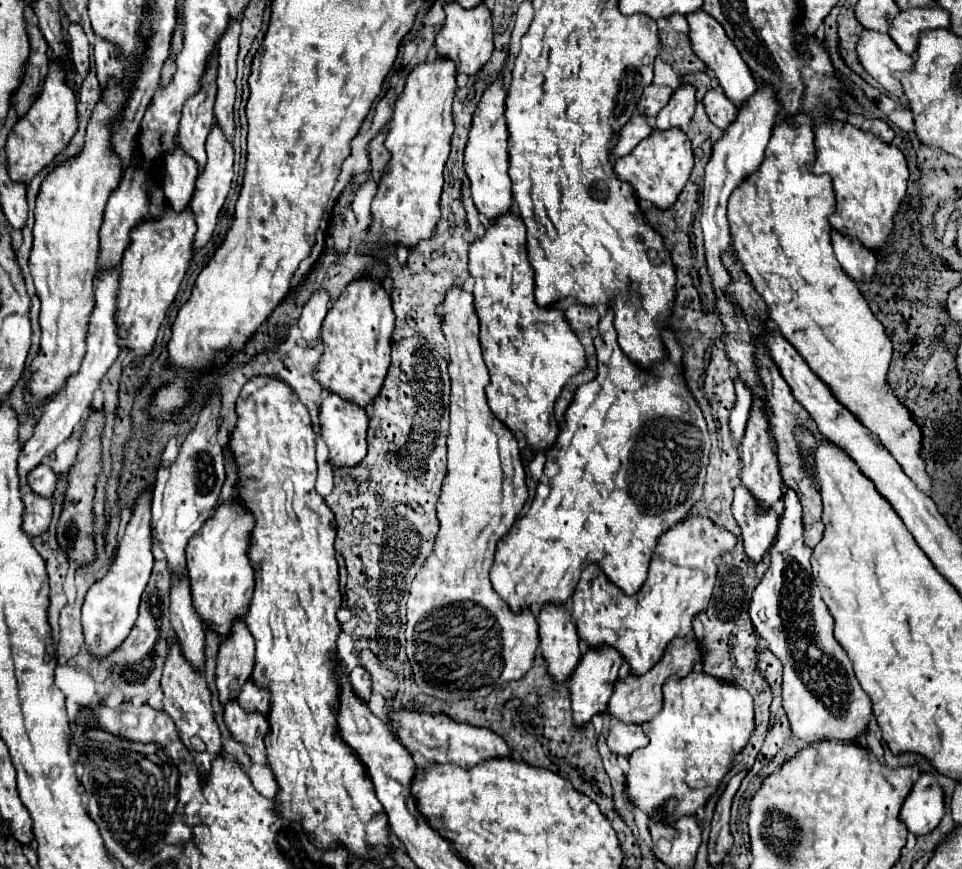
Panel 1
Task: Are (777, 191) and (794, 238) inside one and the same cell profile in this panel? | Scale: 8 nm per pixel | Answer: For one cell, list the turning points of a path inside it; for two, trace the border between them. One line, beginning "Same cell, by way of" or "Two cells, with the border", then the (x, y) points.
Same cell, by way of (787, 214)

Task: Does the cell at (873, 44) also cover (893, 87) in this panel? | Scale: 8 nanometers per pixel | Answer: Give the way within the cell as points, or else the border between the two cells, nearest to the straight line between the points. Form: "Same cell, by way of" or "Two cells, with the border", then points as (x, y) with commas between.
Same cell, by way of (889, 83)

